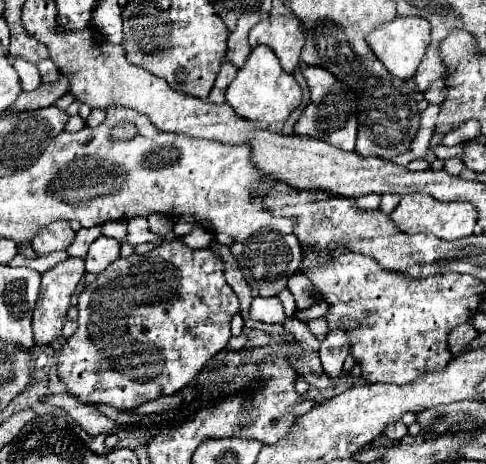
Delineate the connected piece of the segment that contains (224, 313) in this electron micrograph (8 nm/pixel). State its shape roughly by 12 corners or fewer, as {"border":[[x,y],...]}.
{"border":[[211,249],[117,259],[57,375],[133,411],[187,387],[239,299]]}

